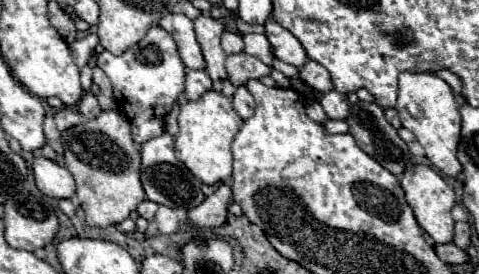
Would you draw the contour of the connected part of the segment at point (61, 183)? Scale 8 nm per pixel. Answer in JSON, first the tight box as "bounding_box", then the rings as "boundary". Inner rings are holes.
{"bounding_box":[33,156,75,200],"boundary":[[[39,156],[33,160],[33,172],[35,184],[43,194],[57,200],[71,198],[75,194],[75,180],[65,166]]]}

